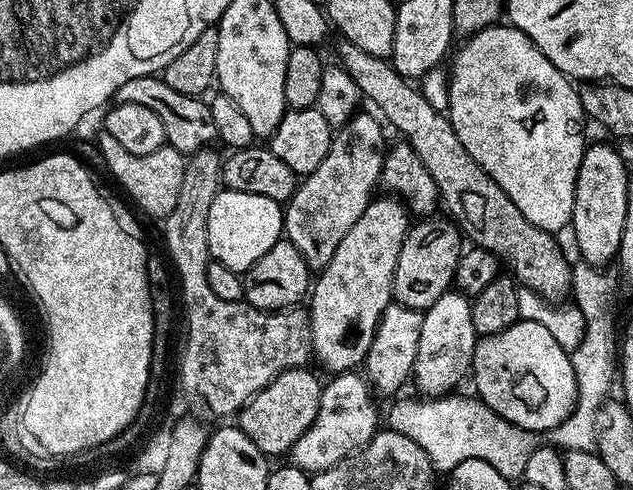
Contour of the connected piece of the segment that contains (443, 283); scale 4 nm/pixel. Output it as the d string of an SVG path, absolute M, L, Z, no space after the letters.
M422 217L407 231L400 257L396 257L393 302L425 312L426 308L451 290L454 274L464 250L464 236L457 223L449 217Z

